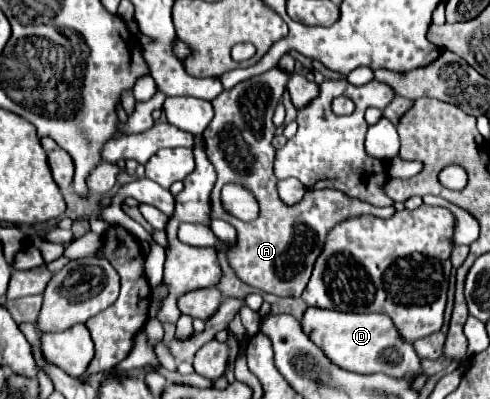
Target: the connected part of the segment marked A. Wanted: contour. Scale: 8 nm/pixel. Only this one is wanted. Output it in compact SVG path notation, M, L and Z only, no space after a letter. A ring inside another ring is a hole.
M269 70L257 78L237 84L233 90L221 92L211 102L215 108L215 118L207 126L203 140L205 152L217 170L217 184L213 188L213 218L221 218L237 228L237 246L227 252L237 276L269 294L301 296L331 228L359 216L391 218L397 210L355 202L353 198L345 198L335 190L309 190L295 208L283 204L277 194L277 178L273 174L275 148L271 140L275 136L275 124L271 118L281 94L285 92L285 84L287 76L281 70ZM227 182L239 182L255 194L257 202L261 204L261 214L257 220L241 222L225 214L221 204L221 188Z

